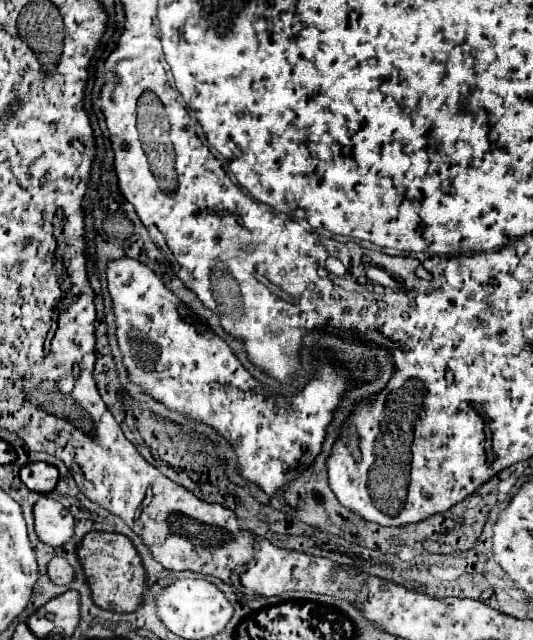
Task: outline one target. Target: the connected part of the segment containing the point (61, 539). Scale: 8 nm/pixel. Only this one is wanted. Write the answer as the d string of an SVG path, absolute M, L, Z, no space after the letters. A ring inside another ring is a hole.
M40 497L34 505L34 531L42 543L60 547L74 535L74 517L58 501Z

